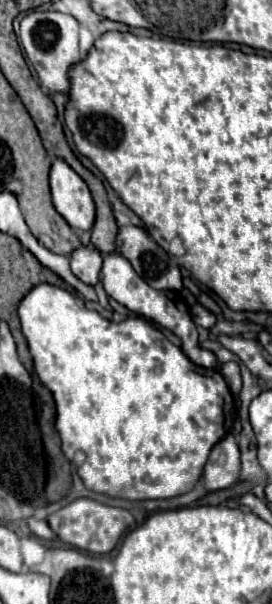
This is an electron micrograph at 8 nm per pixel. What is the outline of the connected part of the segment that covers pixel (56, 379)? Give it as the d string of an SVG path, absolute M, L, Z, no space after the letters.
M52 284L34 286L20 302L18 316L36 374L56 400L56 430L62 440L62 452L68 460L76 452L86 454L84 466L78 466L78 476L88 490L126 500L150 500L174 498L196 486L212 446L228 434L234 420L232 394L218 370L204 370L192 364L146 318L110 322L96 310L88 310L70 292Z

